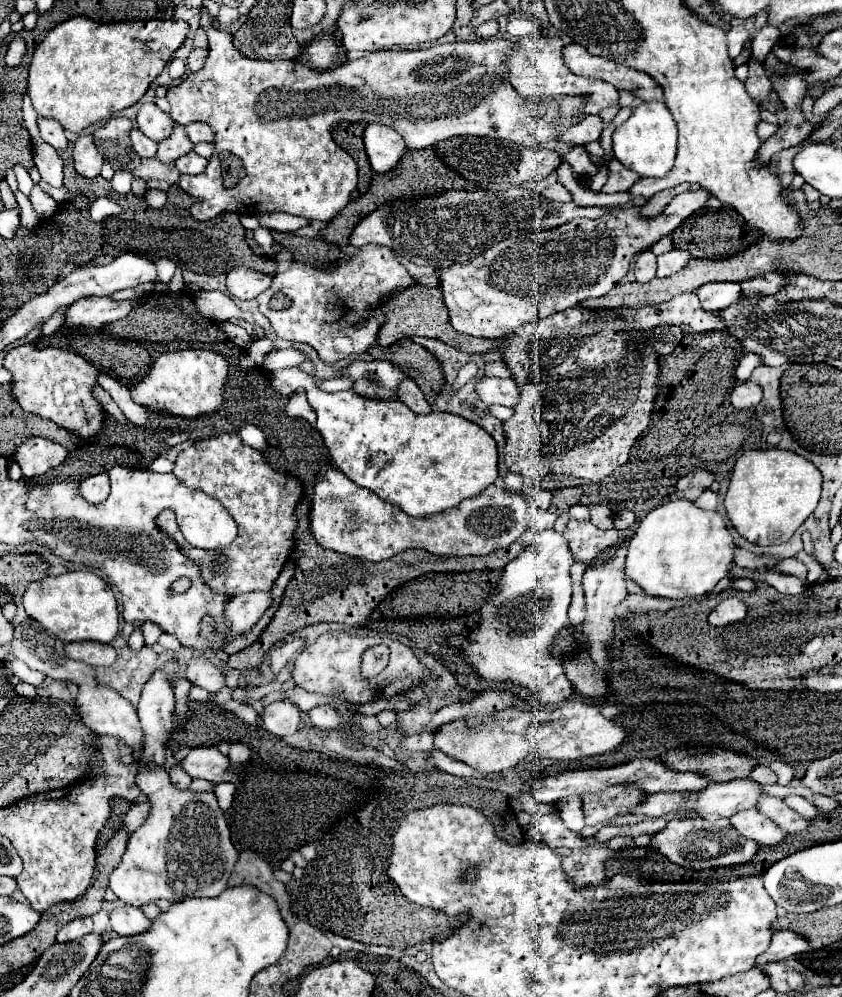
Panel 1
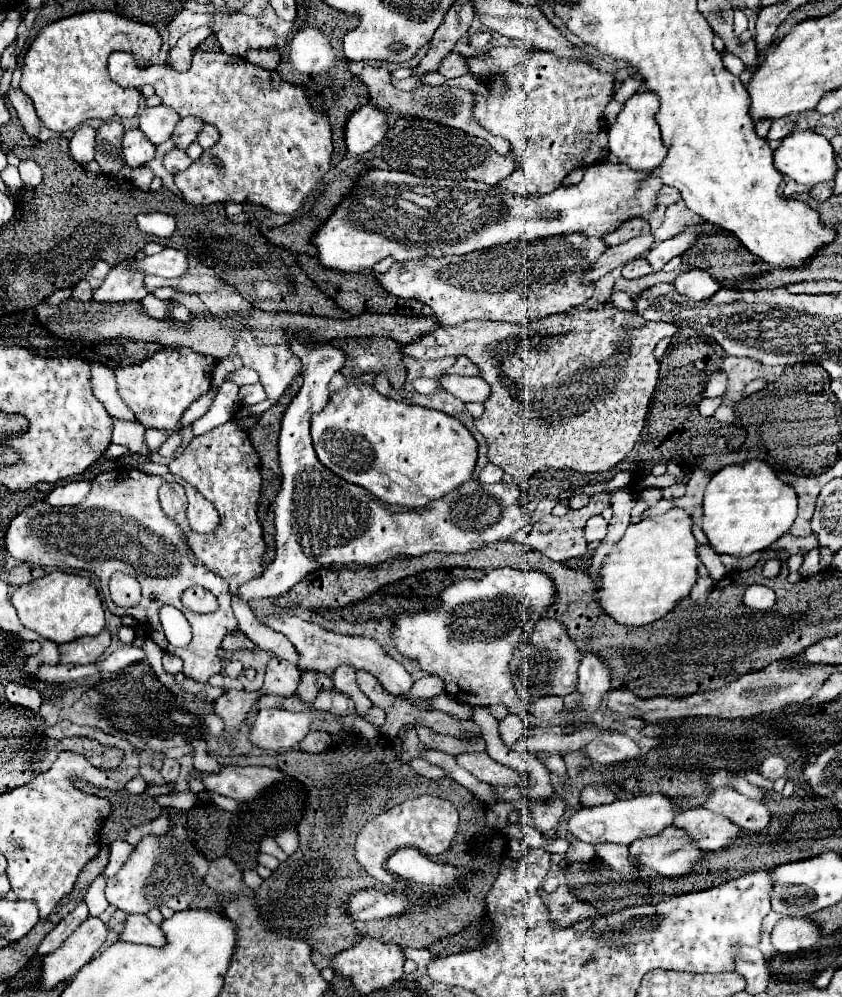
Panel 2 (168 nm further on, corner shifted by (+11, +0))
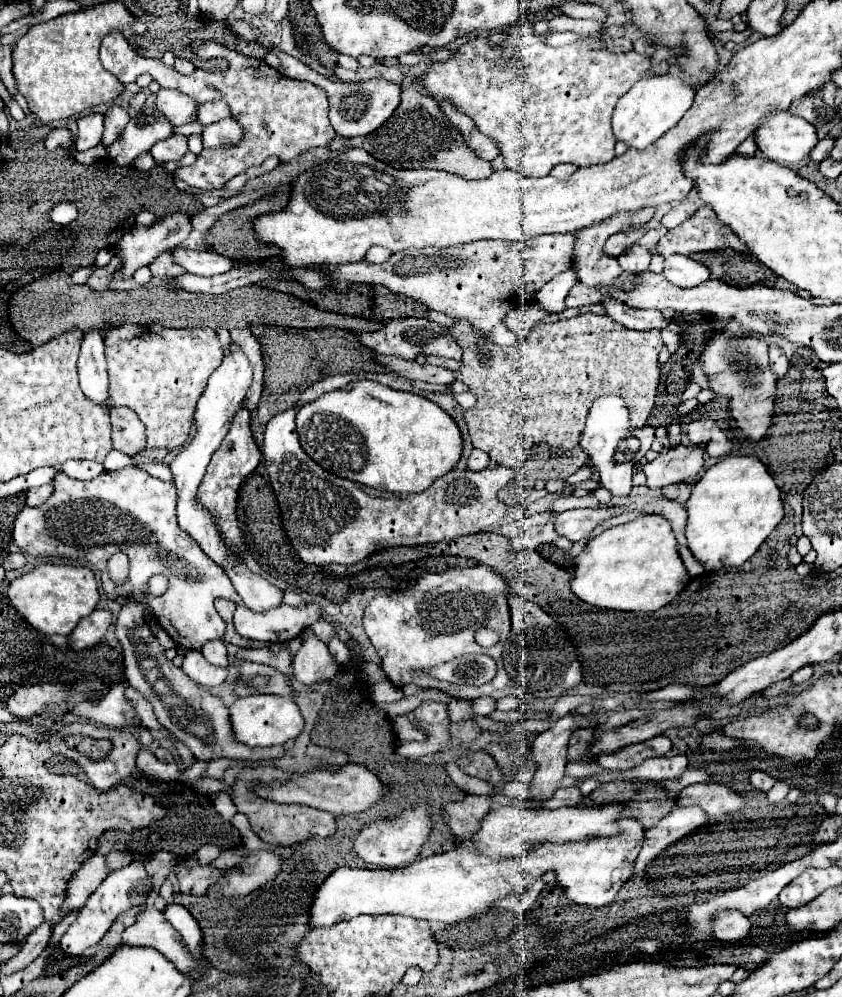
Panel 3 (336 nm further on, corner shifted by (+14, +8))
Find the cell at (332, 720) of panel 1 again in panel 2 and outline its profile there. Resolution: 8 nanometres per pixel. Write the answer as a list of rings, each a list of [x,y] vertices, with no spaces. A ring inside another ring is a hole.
[[[304,670],[300,674],[298,694],[300,694],[300,698],[304,698],[304,702],[312,702],[312,698],[316,698],[318,684],[316,684],[316,672],[314,670]]]

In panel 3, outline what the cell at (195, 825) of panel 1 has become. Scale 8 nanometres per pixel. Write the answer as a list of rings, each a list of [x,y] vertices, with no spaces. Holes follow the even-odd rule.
[[[131,862],[129,866],[121,868],[121,870],[113,870],[109,874],[109,878],[105,878],[105,882],[101,882],[101,886],[89,896],[87,904],[81,910],[81,916],[69,926],[69,930],[63,934],[59,948],[61,952],[65,952],[67,956],[77,956],[83,950],[87,950],[89,946],[95,946],[103,936],[105,936],[109,926],[115,922],[115,918],[133,908],[133,906],[143,906],[147,896],[151,894],[153,886],[151,886],[151,876],[147,874],[145,866],[141,862]]]

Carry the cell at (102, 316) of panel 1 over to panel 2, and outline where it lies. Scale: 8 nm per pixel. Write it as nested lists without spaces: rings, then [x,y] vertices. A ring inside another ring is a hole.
[[[136,256],[120,258],[112,266],[104,284],[94,292],[96,302],[132,302],[132,300],[142,300],[148,294],[142,280],[144,274],[130,270],[130,260],[134,258]]]

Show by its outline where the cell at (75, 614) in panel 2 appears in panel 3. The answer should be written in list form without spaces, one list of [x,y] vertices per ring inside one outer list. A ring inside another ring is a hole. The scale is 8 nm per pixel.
[[[41,564],[33,572],[15,578],[9,584],[7,596],[13,608],[35,630],[43,634],[65,634],[65,636],[69,636],[75,630],[75,626],[97,608],[99,602],[95,574],[89,568],[55,566],[55,564]]]

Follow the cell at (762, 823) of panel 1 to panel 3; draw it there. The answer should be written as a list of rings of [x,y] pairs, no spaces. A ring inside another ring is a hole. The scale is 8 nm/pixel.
[[[677,806],[673,808],[663,820],[659,820],[653,828],[645,832],[645,844],[635,862],[633,862],[633,874],[645,872],[665,848],[679,842],[693,830],[701,828],[707,822],[707,814],[697,806]]]

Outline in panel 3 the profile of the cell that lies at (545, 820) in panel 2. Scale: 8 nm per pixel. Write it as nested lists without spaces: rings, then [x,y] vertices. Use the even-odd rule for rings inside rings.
[[[577,786],[573,788],[559,788],[553,798],[547,798],[545,808],[559,808],[559,806],[577,806],[581,802],[581,792]]]

